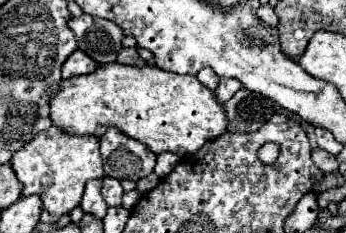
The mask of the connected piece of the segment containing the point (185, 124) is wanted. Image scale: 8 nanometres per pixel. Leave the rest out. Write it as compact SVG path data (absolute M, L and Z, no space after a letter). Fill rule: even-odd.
M118 62L104 64L92 74L62 80L58 96L50 102L50 114L54 126L70 134L92 134L100 138L108 126L116 126L126 136L144 142L154 154L194 154L208 140L228 130L222 104L196 76L164 72L158 66L136 68Z

